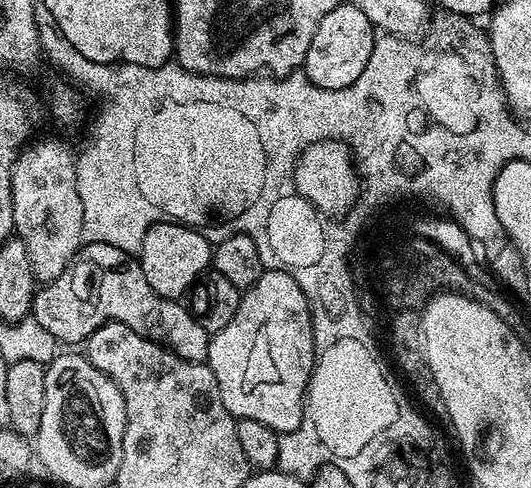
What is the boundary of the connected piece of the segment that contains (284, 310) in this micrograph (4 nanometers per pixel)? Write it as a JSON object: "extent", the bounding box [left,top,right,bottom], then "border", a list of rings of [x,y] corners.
{"extent":[206,269,316,434],"border":[[[265,269],[258,279],[258,283],[254,283],[249,289],[243,290],[238,303],[238,315],[234,315],[234,319],[230,319],[230,323],[226,323],[226,327],[222,327],[222,331],[211,334],[211,339],[206,363],[214,371],[214,379],[218,379],[218,391],[222,395],[222,403],[226,407],[226,411],[230,411],[233,417],[237,419],[242,417],[258,419],[258,423],[266,423],[266,427],[270,427],[279,434],[289,433],[298,428],[302,423],[302,415],[304,414],[304,396],[308,393],[308,380],[312,374],[312,368],[316,366],[316,348],[312,338],[312,312],[308,306],[306,295],[302,295],[302,287],[298,287],[298,283],[294,283],[294,279],[282,271]]]}

